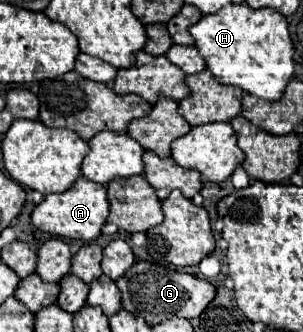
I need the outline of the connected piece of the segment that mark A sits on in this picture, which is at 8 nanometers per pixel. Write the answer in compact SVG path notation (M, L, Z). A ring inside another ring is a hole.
M80 177L68 191L64 193L50 193L38 203L30 215L34 227L40 231L58 235L58 237L68 237L68 239L82 239L90 241L100 235L102 225L106 223L108 217L108 197L106 197L106 187L94 181L88 181Z

